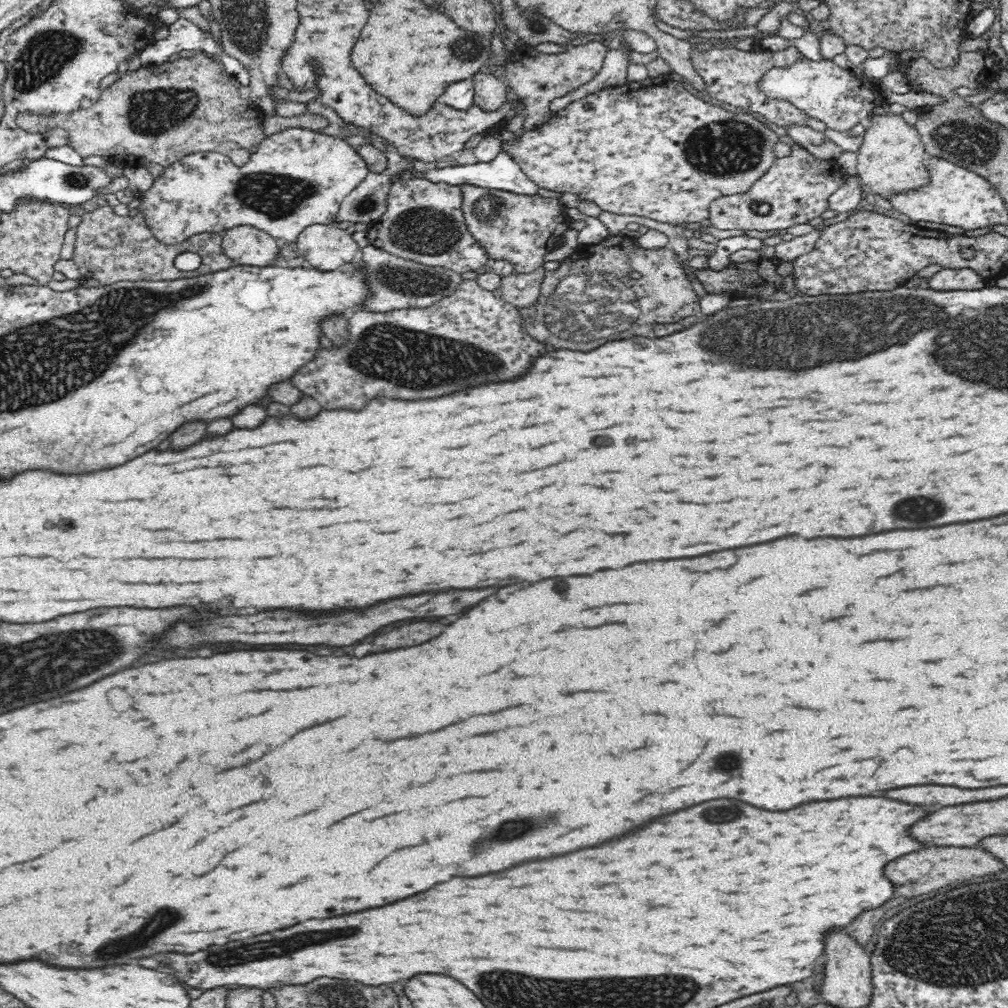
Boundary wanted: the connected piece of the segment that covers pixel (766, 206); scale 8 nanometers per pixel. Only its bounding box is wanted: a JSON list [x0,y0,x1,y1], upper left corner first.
[708,144,847,230]

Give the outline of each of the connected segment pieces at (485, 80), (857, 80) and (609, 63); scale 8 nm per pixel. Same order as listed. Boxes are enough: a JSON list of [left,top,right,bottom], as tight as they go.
[[472,69,507,110],[757,55,888,132],[548,46,630,113]]

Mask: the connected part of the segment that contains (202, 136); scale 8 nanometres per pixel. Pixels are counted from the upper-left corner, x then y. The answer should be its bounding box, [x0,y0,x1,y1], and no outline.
[16,53,264,169]

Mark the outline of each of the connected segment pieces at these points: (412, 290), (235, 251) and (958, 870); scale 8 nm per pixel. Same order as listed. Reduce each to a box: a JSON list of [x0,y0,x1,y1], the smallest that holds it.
[[348,245,462,312],[221,225,280,266],[882,846,1005,898]]

